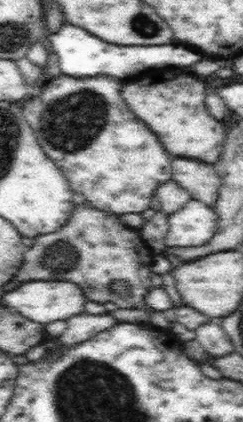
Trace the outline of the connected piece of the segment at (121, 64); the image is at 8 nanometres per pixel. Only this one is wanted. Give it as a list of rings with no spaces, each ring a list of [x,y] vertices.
[[[63,24],[55,34],[47,38],[51,42],[52,50],[58,56],[59,68],[62,74],[73,78],[85,78],[103,74],[121,80],[132,79],[137,74],[149,68],[178,69],[197,64],[204,57],[202,52],[194,48],[187,48],[182,44],[174,43],[161,46],[117,46],[109,45],[100,38],[89,34],[72,24]]]

